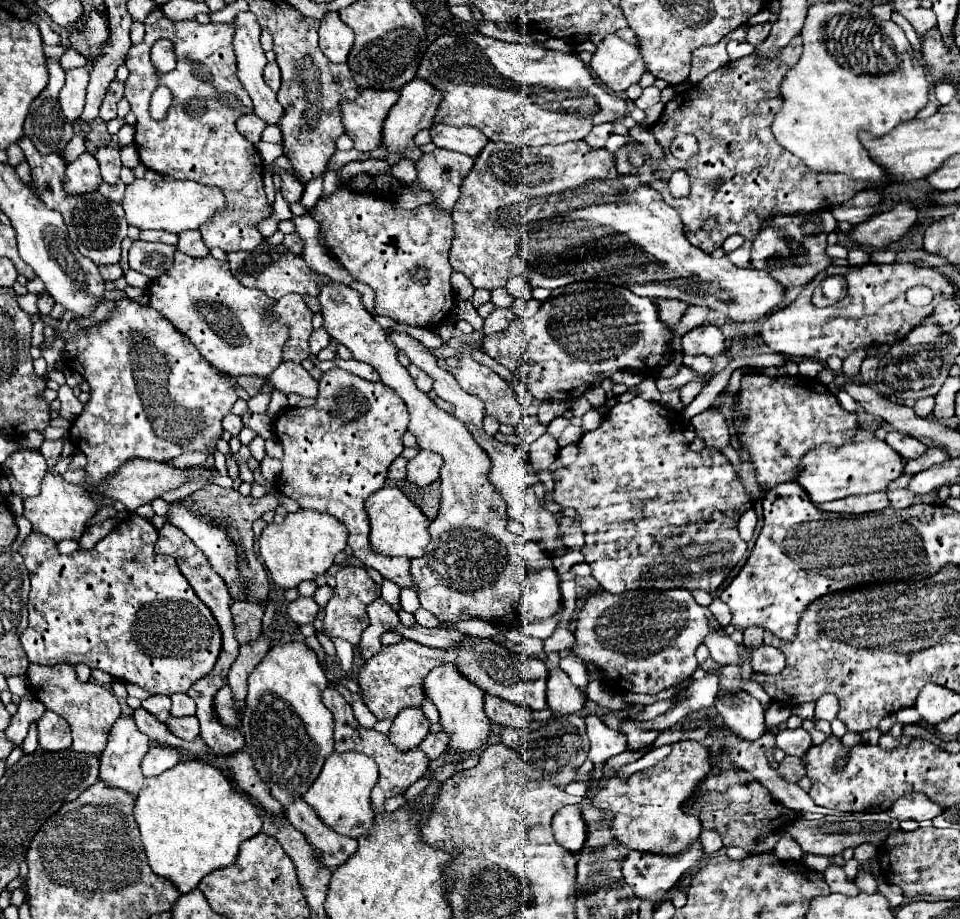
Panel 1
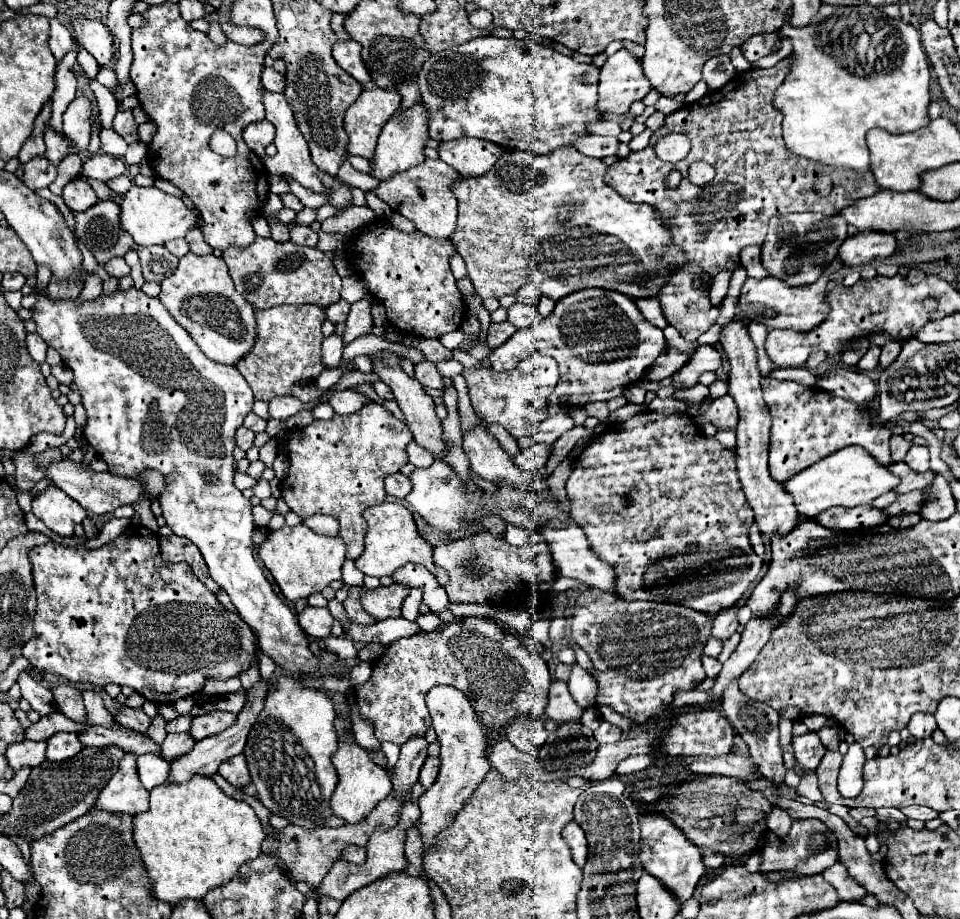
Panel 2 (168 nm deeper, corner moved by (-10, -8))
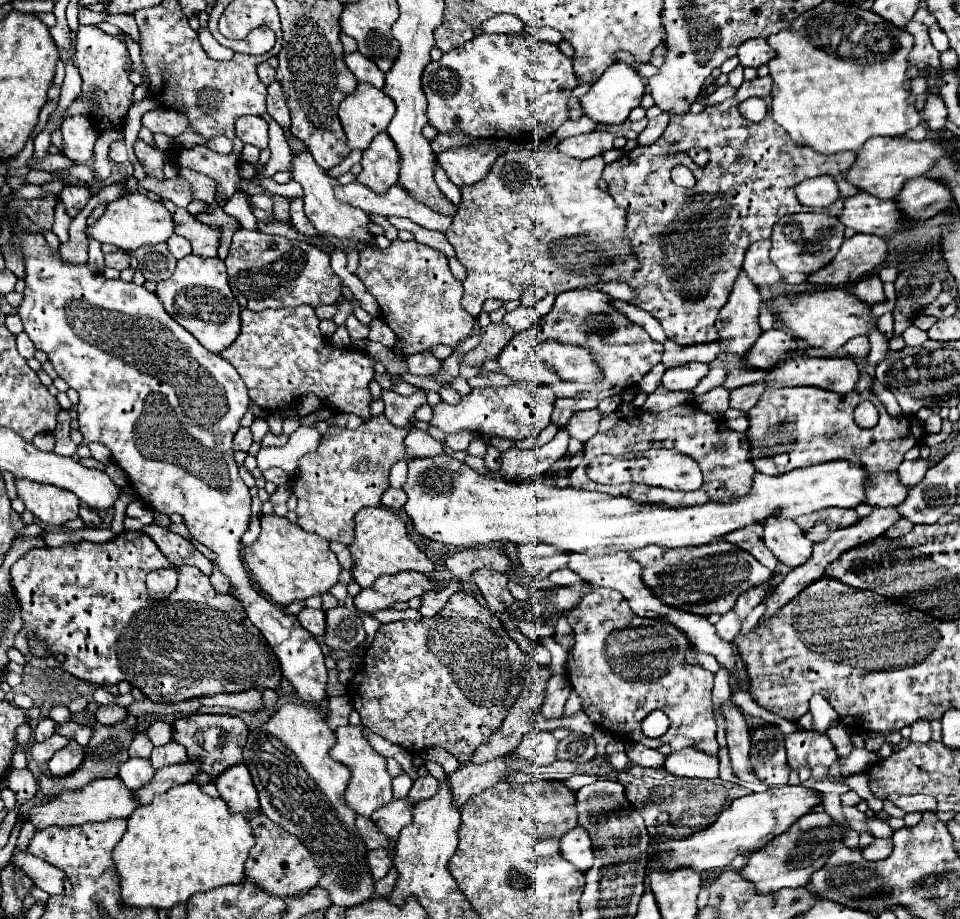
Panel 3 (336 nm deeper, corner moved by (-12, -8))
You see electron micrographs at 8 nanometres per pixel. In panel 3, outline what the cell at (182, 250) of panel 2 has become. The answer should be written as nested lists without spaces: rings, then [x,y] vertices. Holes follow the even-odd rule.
[[[173,234],[171,240],[167,240],[167,246],[169,246],[169,252],[171,252],[177,260],[191,254],[191,244],[189,244],[189,240],[185,240],[185,238],[177,236],[177,234]]]

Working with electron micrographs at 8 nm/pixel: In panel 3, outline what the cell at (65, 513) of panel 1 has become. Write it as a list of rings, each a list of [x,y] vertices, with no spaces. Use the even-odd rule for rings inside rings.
[[[15,480],[15,486],[19,500],[43,524],[61,526],[79,516],[79,498],[73,492],[31,480]]]

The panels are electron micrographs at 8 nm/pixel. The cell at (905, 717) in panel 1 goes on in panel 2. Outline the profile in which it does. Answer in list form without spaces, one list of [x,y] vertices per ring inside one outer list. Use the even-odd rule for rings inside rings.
[[[915,714],[909,720],[909,726],[907,726],[907,730],[911,732],[911,736],[915,736],[915,738],[931,736],[935,728],[937,728],[937,724],[935,724],[933,714]]]

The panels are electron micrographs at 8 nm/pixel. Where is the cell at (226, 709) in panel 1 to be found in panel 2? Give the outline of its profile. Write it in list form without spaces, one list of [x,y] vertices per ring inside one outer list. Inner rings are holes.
[[[213,710],[209,714],[203,714],[203,716],[197,716],[193,718],[193,726],[189,730],[189,734],[195,738],[195,740],[203,740],[207,736],[213,736],[213,734],[219,734],[223,732],[225,728],[233,726],[235,724],[235,714],[233,712],[223,712],[223,710]]]

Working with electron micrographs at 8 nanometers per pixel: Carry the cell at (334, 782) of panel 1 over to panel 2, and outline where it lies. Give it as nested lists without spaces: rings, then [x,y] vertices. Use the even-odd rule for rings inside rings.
[[[347,718],[335,720],[335,728],[339,734],[339,750],[333,754],[331,760],[333,760],[333,766],[337,770],[339,782],[337,782],[337,788],[331,796],[331,810],[335,816],[345,820],[345,824],[359,824],[369,816],[369,812],[377,806],[379,800],[383,800],[391,794],[393,784],[389,778],[389,772],[385,772],[385,768],[377,766],[361,746],[343,738],[343,732],[347,730],[345,726],[351,726],[351,722]]]

